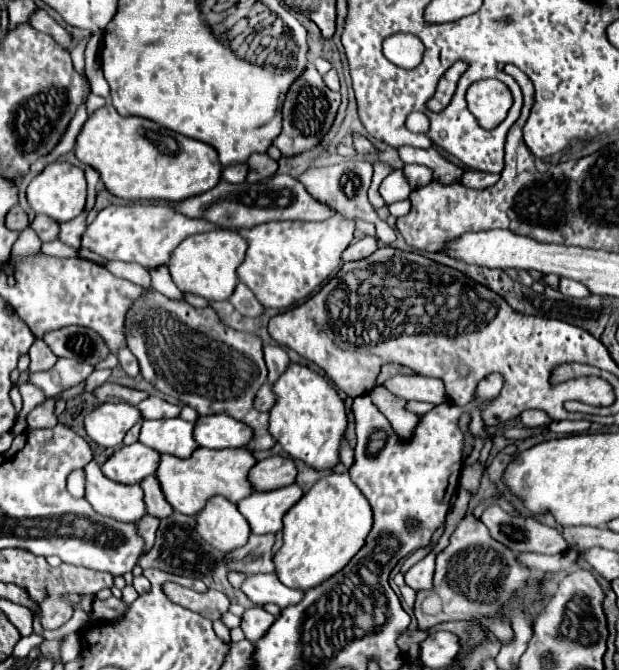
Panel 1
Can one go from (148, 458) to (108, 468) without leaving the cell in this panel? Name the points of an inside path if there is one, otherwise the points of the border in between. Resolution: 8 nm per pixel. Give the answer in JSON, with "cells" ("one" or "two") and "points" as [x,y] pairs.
{"cells":"one","points":[[134,465],[109,465]]}

